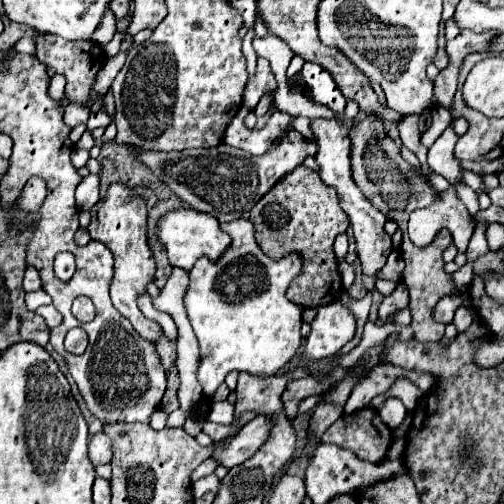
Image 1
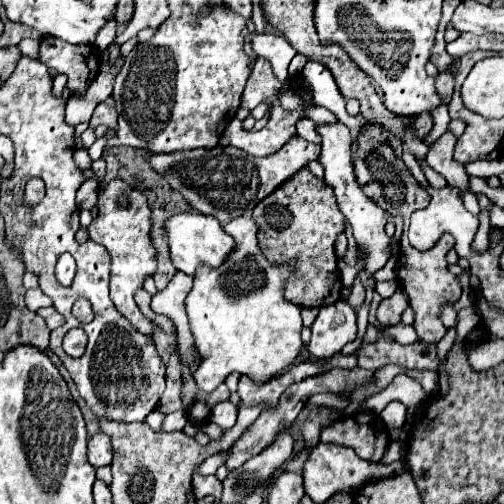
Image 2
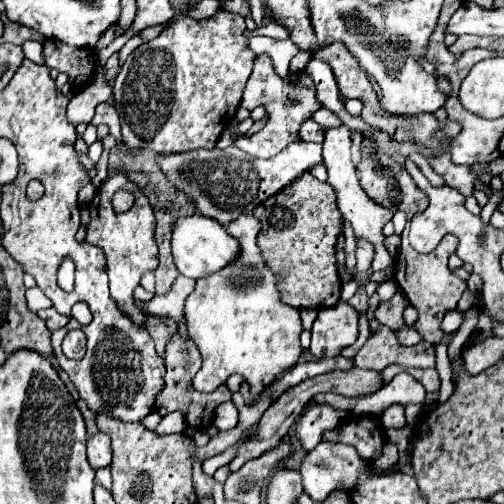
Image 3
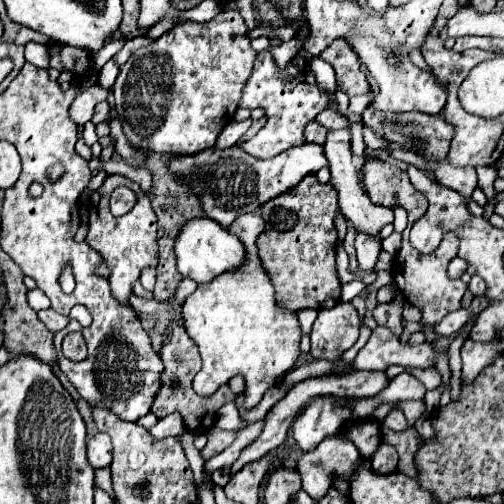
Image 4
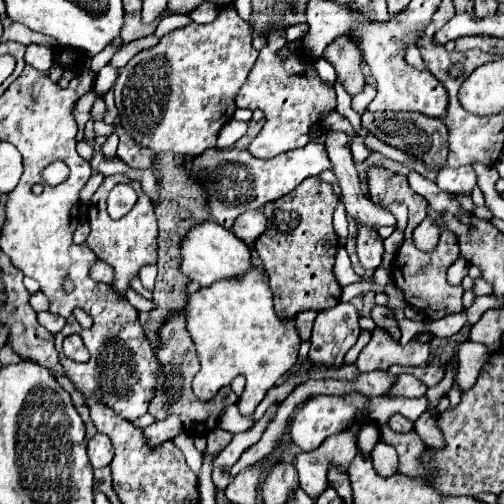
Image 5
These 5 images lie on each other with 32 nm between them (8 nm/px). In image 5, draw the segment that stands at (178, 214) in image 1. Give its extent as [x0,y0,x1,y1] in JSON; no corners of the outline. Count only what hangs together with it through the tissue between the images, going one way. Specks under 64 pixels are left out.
[182,222,252,286]

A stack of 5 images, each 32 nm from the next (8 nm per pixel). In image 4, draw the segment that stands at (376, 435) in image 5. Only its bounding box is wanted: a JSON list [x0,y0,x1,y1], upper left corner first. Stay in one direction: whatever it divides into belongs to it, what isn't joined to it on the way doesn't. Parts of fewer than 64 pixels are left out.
[346,420,382,458]

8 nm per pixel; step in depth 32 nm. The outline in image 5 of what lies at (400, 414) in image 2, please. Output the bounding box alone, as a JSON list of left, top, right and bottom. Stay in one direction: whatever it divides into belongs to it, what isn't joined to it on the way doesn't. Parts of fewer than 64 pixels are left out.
[388,414,414,432]

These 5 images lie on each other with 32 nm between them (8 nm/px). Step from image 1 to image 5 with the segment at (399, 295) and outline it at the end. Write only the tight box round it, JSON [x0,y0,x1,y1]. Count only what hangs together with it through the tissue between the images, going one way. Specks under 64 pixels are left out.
[370,306,400,342]

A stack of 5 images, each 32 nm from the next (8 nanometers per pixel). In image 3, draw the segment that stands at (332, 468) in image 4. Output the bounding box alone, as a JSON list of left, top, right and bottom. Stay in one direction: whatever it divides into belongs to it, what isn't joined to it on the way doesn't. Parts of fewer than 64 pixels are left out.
[300,440,382,502]

